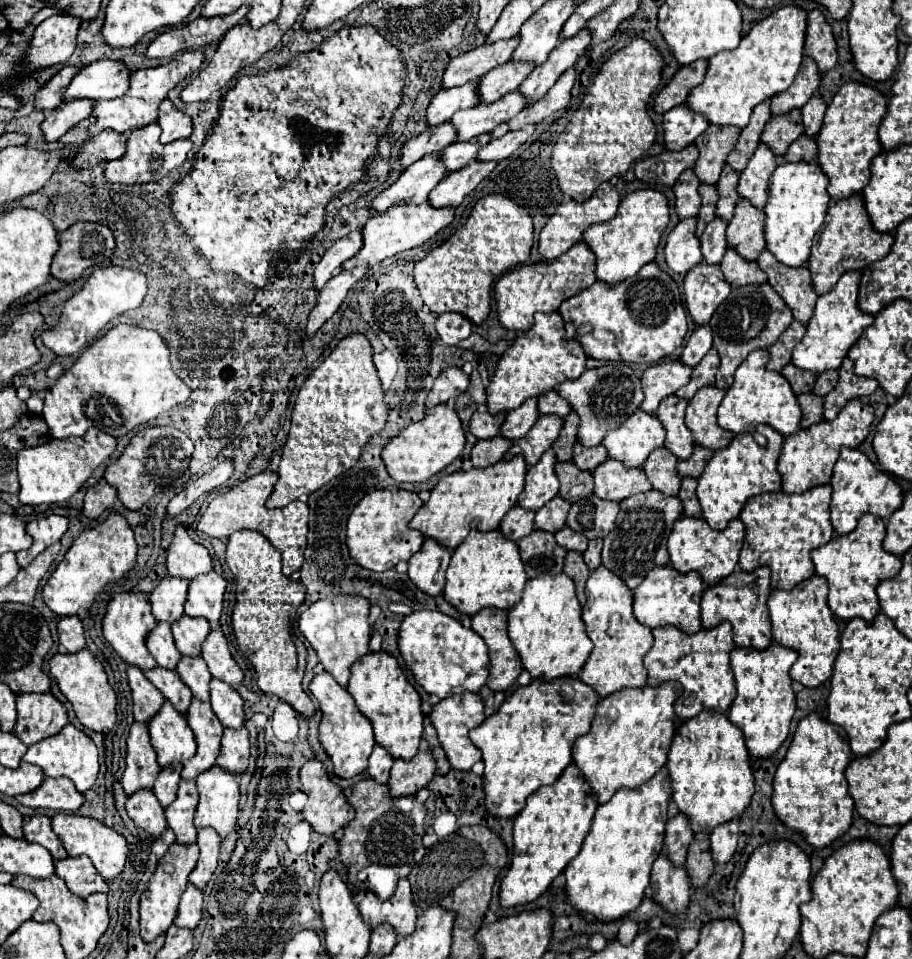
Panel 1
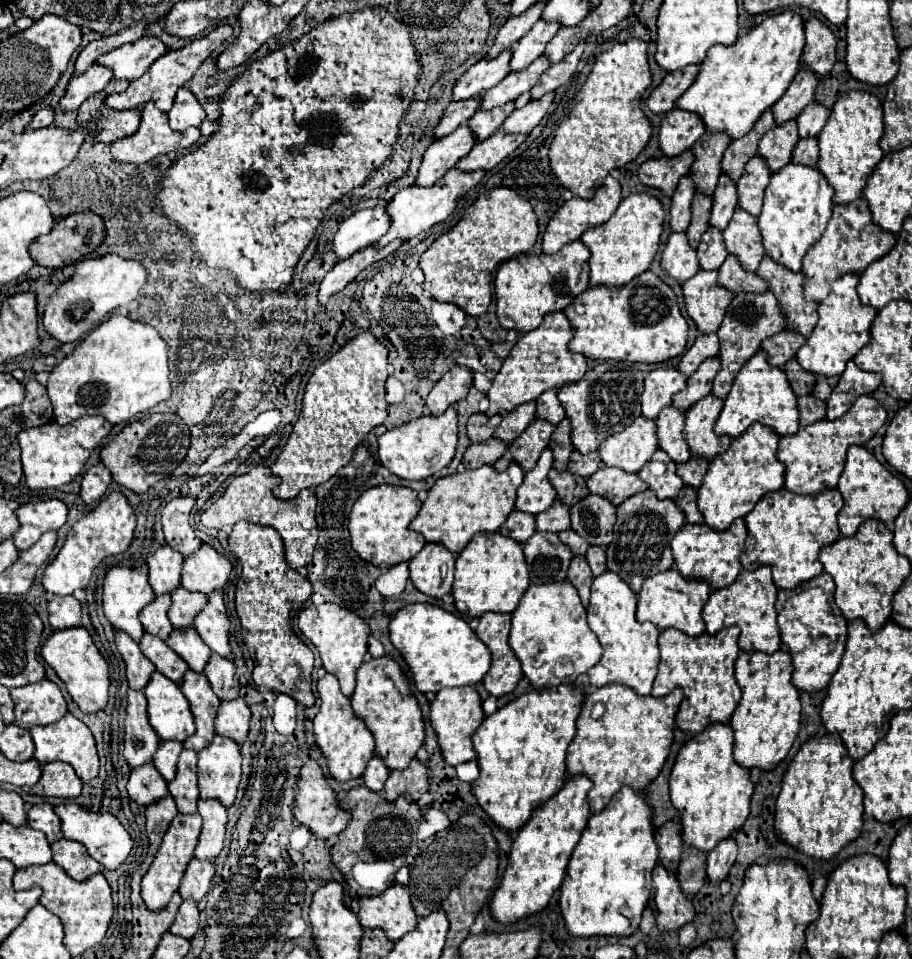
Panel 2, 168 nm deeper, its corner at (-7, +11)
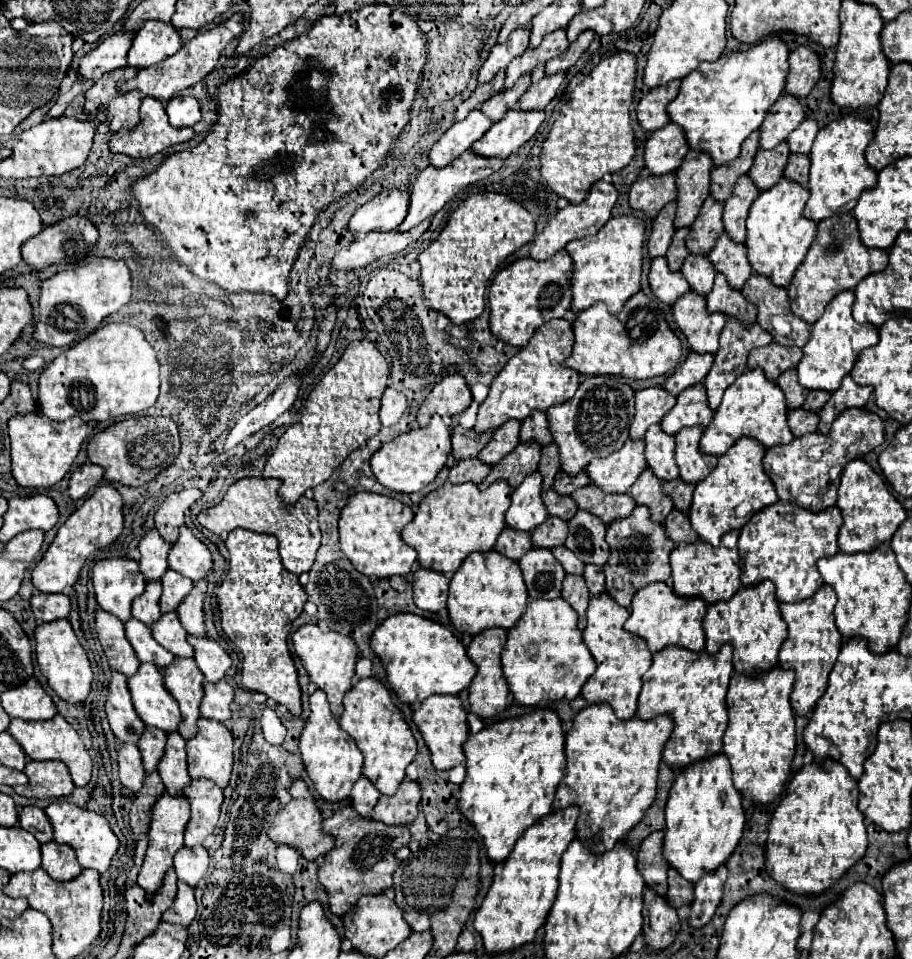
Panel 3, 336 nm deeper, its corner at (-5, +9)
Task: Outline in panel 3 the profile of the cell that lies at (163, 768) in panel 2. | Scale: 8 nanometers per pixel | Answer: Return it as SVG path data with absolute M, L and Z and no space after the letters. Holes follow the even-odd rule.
M146 727L142 739L140 739L140 753L142 753L142 761L144 761L144 769L148 773L158 771L158 763L162 759L162 751L166 747L166 739L168 735L162 729L156 727Z

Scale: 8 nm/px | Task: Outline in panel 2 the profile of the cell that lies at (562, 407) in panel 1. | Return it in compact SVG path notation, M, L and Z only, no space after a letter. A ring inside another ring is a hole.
M544 393L544 397L536 401L536 419L544 419L552 425L558 425L564 419L564 411L560 409L560 401L556 401L556 393Z

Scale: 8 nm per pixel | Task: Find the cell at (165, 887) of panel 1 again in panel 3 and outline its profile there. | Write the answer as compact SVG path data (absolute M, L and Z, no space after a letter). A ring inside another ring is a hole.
M164 793L158 803L152 807L152 825L150 825L150 843L148 843L148 851L144 857L144 865L140 869L138 875L138 885L146 891L146 893L154 893L158 891L158 887L162 887L164 875L166 871L170 871L170 867L174 867L172 859L174 853L184 847L184 831L186 831L186 823L190 821L190 803L184 797L170 797L168 793Z

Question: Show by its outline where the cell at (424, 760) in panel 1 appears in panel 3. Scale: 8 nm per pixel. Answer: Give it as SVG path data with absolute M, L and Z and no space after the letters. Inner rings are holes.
M404 779L402 787L394 795L382 795L372 811L372 819L386 825L412 823L418 815L418 805L422 799L422 785L412 779Z

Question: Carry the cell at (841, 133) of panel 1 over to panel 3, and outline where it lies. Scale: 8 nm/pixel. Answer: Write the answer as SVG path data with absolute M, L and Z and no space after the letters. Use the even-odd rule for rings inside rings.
M854 113L842 115L840 119L834 119L824 129L818 131L810 151L810 161L812 161L810 183L808 183L810 199L804 211L806 217L814 221L822 221L830 215L852 211L860 193L876 185L878 173L866 163L866 157L864 157L864 151L868 143L872 141L872 137L874 137L872 123Z

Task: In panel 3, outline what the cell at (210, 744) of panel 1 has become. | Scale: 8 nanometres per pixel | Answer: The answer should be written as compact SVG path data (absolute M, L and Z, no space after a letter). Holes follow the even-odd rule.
M176 657L172 665L164 669L164 683L182 711L182 723L178 733L188 741L198 733L200 703L204 699L204 679L194 659Z

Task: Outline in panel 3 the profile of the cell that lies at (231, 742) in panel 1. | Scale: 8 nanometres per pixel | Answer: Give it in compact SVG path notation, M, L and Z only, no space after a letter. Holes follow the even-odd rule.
M226 681L206 683L204 699L200 707L202 717L228 725L232 719L232 709L230 709L232 701L234 701L234 689Z

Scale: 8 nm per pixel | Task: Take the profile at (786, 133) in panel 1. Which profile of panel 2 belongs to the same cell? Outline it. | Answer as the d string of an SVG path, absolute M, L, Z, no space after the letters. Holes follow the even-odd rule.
M788 121L780 127L770 129L758 143L758 155L764 157L768 169L776 173L784 165L790 163L792 159L792 149L798 143L798 133L796 133L796 123Z

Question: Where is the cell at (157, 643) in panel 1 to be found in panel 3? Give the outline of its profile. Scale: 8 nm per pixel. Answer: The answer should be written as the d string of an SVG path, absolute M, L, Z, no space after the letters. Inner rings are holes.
M150 581L146 585L146 591L138 599L134 599L132 617L136 617L138 621L142 621L146 625L156 623L162 617L160 607L158 607L160 595L162 595L162 585L158 581Z

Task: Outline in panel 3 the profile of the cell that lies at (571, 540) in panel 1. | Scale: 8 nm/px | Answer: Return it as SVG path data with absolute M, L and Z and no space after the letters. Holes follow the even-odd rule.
M556 547L554 551L554 557L562 563L562 567L564 567L564 571L566 573L576 573L576 575L582 575L582 571L584 571L584 563L582 561L578 561L576 559L576 555L568 549L568 547Z

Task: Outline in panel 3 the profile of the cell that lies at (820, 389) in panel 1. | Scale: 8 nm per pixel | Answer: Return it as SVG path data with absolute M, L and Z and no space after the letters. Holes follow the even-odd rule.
M810 391L806 397L806 403L802 407L808 411L820 411L828 399L830 399L830 393L826 393L826 391Z

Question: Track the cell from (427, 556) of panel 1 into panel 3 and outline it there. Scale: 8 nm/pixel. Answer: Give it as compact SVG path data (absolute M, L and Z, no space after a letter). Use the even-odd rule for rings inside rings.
M418 567L412 573L412 579L414 603L420 609L436 613L446 607L450 575L440 575L440 571L426 571L424 567Z

